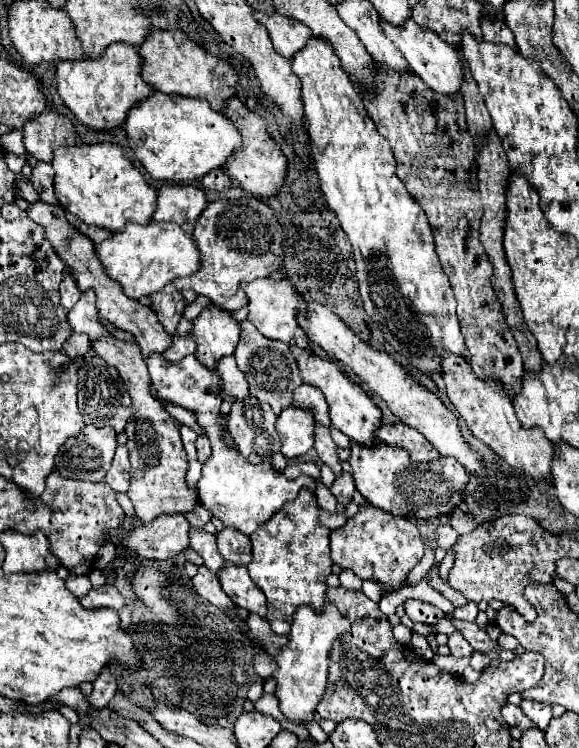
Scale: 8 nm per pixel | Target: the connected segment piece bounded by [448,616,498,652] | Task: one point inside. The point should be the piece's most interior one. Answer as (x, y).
(478, 639)

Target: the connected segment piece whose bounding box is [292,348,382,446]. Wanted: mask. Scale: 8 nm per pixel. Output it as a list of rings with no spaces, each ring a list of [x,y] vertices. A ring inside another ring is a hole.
[[[292,348],[294,356],[296,356],[296,362],[300,366],[300,376],[306,384],[310,386],[316,386],[328,406],[330,406],[330,420],[332,420],[332,426],[336,426],[340,432],[344,432],[350,440],[356,440],[360,444],[372,444],[374,442],[374,430],[380,426],[380,410],[378,406],[372,402],[372,398],[354,382],[350,382],[338,368],[338,364],[334,362],[328,362],[328,360],[322,360],[320,356],[316,356],[314,352],[310,350],[302,350],[302,348]]]

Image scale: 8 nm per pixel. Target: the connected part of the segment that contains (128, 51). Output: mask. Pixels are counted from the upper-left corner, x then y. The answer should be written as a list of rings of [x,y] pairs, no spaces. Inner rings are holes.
[[[110,44],[100,58],[68,60],[56,64],[56,88],[62,102],[72,114],[90,128],[106,130],[124,124],[128,110],[136,106],[144,96],[152,94],[152,86],[140,76],[142,58],[130,44]]]

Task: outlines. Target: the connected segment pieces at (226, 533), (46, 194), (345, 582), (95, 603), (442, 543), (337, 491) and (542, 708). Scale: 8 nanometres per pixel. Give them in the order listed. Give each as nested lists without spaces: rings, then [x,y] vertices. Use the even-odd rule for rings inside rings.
[[[224,528],[216,534],[218,538],[218,552],[226,562],[246,566],[250,562],[250,538],[234,528]]]
[[[36,162],[36,166],[32,168],[32,176],[30,182],[34,186],[34,190],[38,192],[40,200],[48,202],[48,204],[56,204],[58,200],[54,198],[54,190],[52,190],[52,166],[48,162]]]
[[[342,569],[339,574],[339,579],[342,582],[342,586],[344,588],[350,588],[350,590],[360,590],[360,586],[362,586],[360,578],[349,569]]]
[[[100,586],[100,588],[92,588],[84,598],[80,598],[80,604],[84,608],[112,608],[112,610],[120,610],[124,606],[125,601],[114,586]]]
[[[438,526],[436,528],[434,542],[436,542],[438,548],[444,548],[444,550],[452,548],[452,544],[456,542],[456,538],[458,538],[458,532],[452,526]]]
[[[342,472],[340,476],[336,476],[336,480],[334,480],[334,484],[332,484],[332,494],[336,496],[336,500],[338,502],[342,502],[342,504],[348,504],[350,500],[352,500],[352,494],[354,494],[354,478],[352,478],[352,474],[350,472]]]
[[[522,700],[520,702],[522,712],[544,732],[548,728],[548,722],[552,720],[552,706],[542,704],[542,702],[532,702],[532,700]]]

